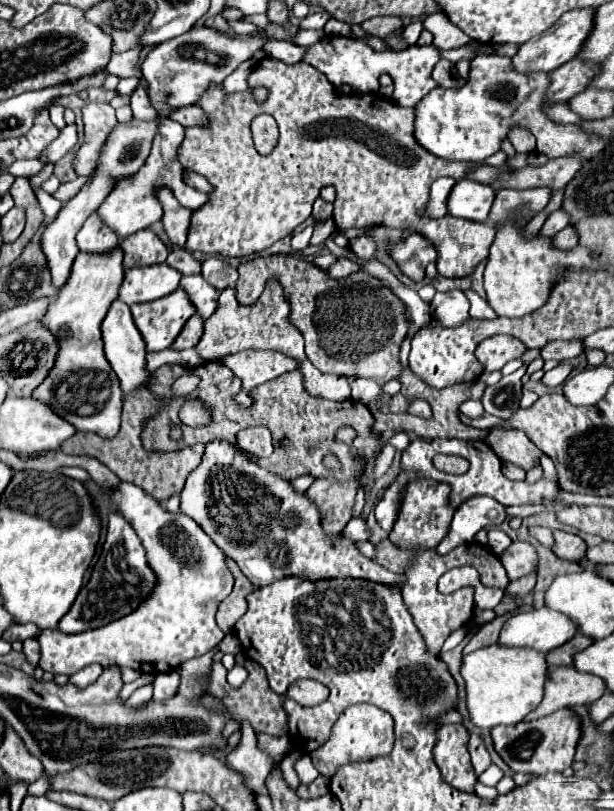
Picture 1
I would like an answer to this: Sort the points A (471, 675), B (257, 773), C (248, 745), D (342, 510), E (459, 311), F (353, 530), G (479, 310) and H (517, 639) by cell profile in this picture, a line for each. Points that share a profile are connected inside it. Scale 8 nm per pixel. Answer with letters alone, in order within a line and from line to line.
A
B C
D
E
F
G
H

